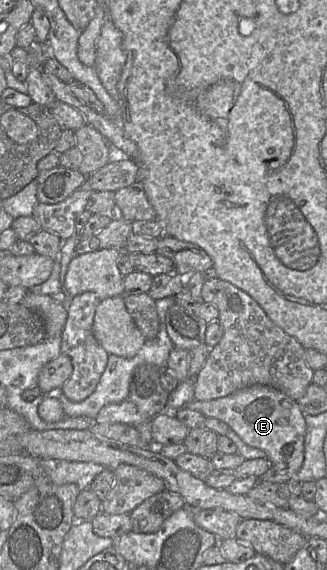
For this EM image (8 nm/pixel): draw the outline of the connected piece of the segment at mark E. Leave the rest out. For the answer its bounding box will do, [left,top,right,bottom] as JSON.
[185,385,305,477]

